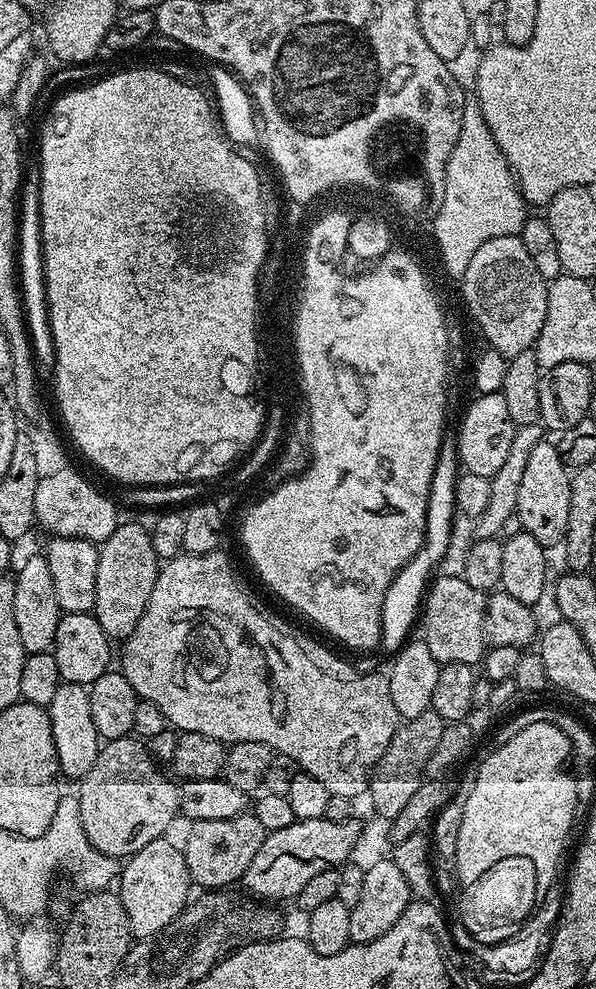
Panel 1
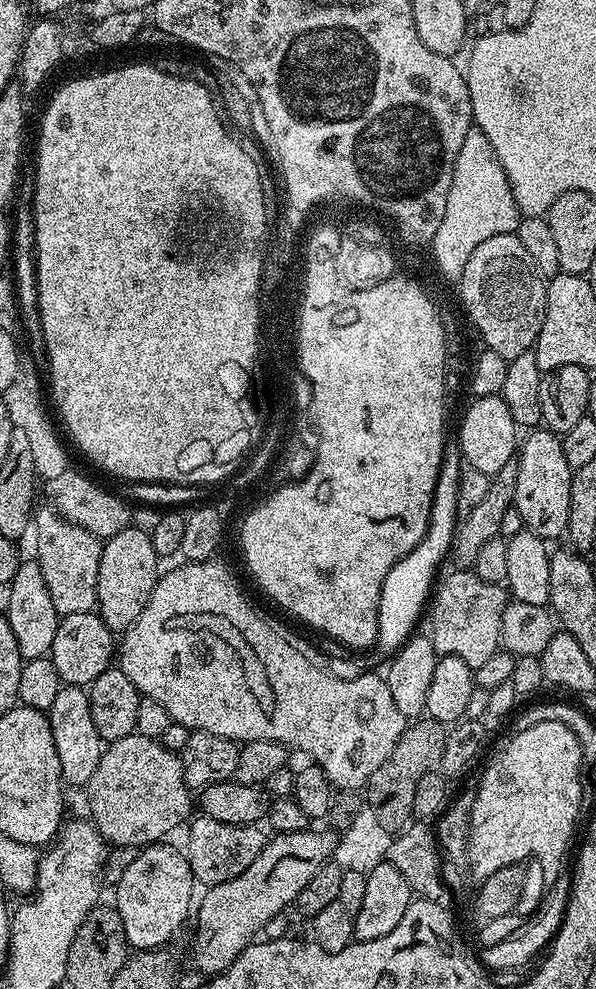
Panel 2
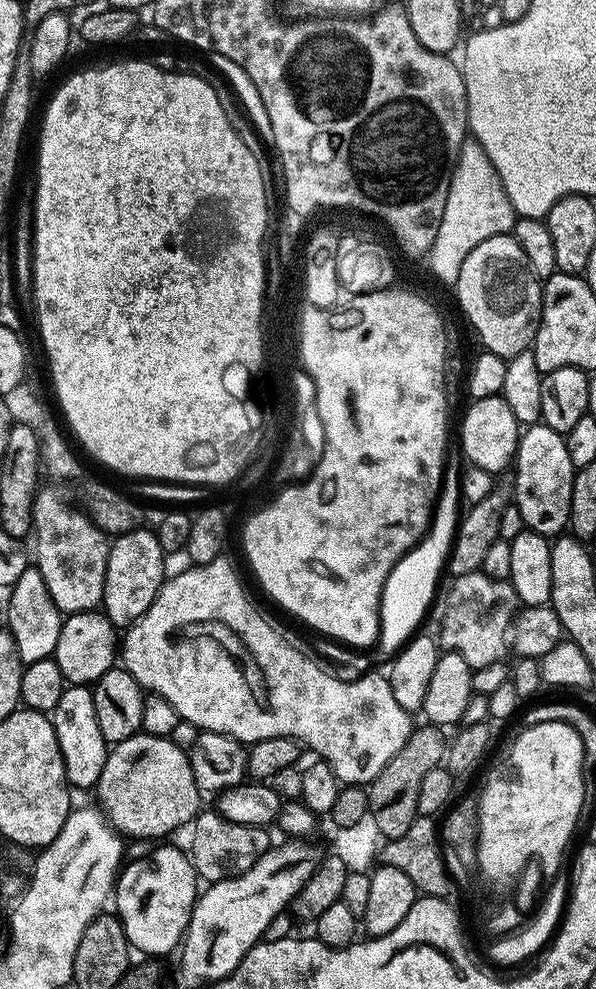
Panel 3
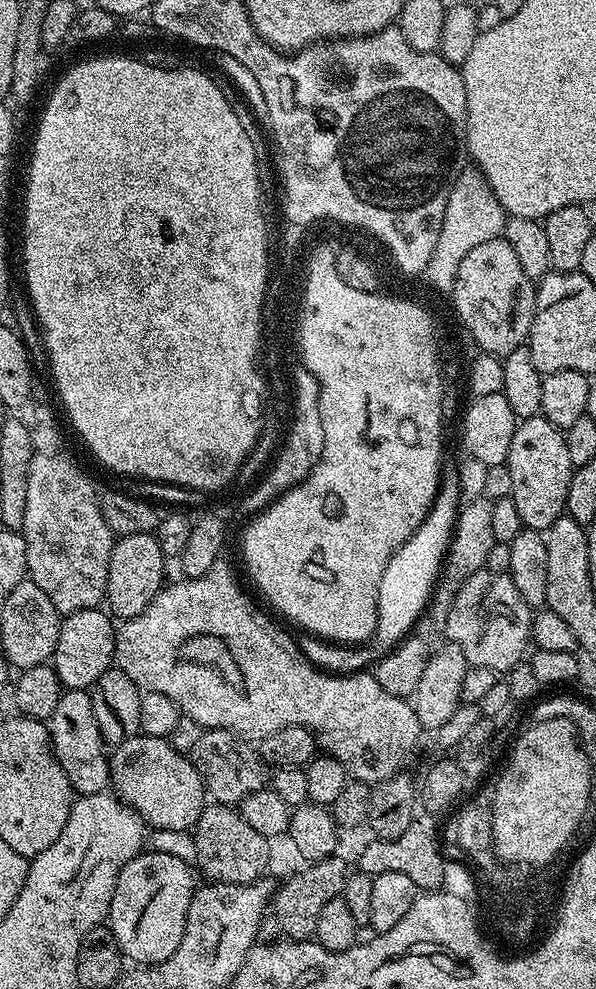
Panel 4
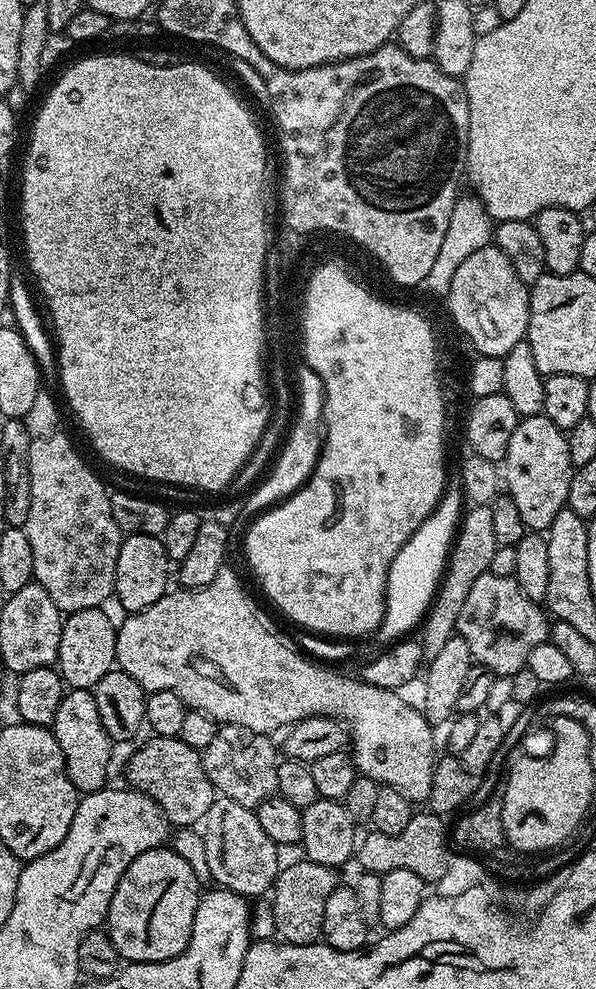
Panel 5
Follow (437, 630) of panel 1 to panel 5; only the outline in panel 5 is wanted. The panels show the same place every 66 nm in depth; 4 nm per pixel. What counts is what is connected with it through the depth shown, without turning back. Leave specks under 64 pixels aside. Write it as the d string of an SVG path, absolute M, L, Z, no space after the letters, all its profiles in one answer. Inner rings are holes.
M489 571L474 578L474 586L470 586L466 602L462 602L462 614L458 614L456 623L457 633L466 638L475 663L486 666L497 676L511 677L525 668L534 646L549 643L549 629L549 613L537 601L522 594L515 578Z

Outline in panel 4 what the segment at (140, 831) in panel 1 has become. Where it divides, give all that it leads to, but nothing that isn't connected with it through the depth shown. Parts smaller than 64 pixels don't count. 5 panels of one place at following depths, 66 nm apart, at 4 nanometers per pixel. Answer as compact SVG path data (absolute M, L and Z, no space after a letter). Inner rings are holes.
M131 736L115 745L110 756L110 784L115 795L129 804L144 819L145 825L153 829L189 831L195 829L206 803L204 783L198 770L185 753L179 752L171 739L163 736Z

